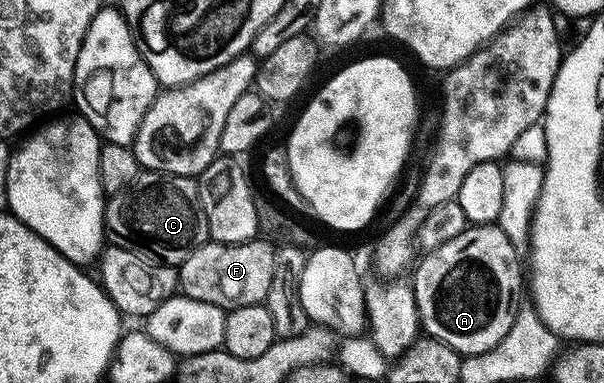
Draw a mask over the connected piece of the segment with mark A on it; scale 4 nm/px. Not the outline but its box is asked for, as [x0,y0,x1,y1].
[412,223,524,357]

